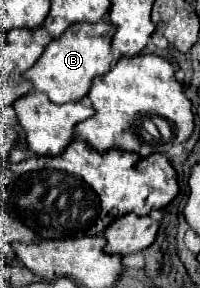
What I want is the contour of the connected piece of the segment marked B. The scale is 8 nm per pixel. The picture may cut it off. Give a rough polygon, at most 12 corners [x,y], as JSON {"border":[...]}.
{"border":[[78,23],[26,73],[54,103],[112,67],[114,25]]}

